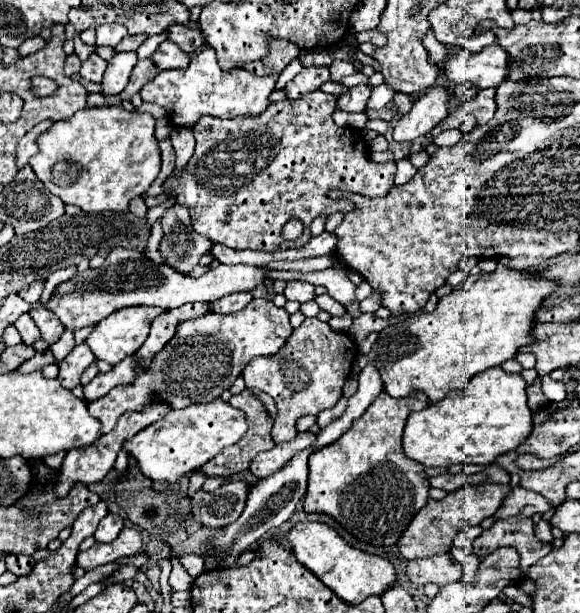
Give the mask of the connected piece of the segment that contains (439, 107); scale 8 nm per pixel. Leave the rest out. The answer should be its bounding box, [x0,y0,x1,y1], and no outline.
[392,88,448,142]

